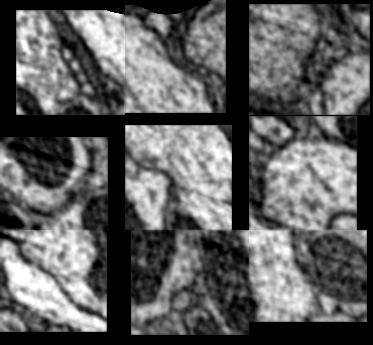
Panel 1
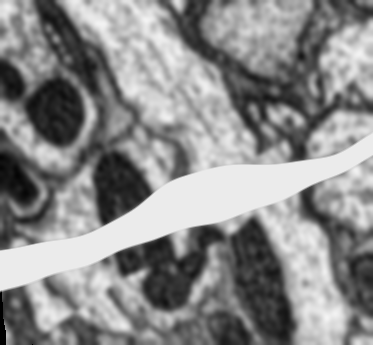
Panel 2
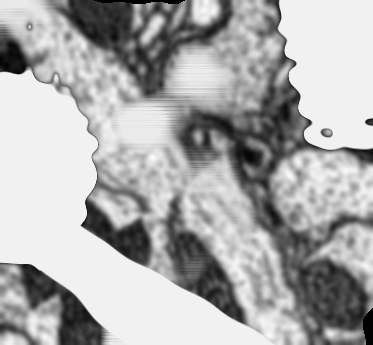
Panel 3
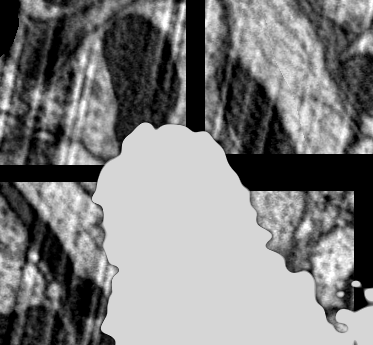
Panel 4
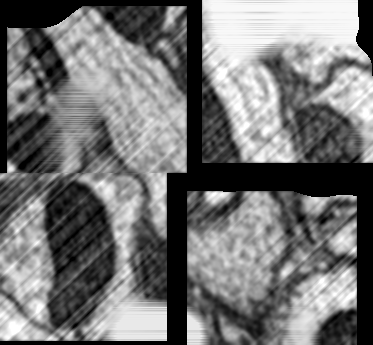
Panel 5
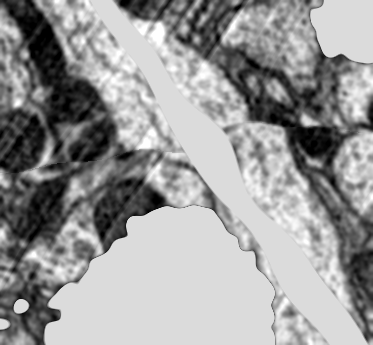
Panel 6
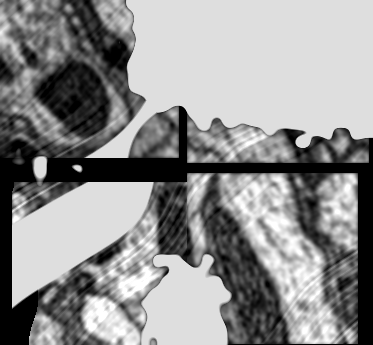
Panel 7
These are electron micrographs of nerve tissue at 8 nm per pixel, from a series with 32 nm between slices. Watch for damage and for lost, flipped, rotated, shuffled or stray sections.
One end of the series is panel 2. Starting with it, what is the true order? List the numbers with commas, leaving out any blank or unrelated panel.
2, 1, 7, 5, 3, 4, 6

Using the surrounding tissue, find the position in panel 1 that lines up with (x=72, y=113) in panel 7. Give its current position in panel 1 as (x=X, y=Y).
(x=34, y=162)

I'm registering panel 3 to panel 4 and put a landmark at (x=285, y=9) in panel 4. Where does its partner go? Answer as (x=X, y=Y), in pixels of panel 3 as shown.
(x=246, y=219)

